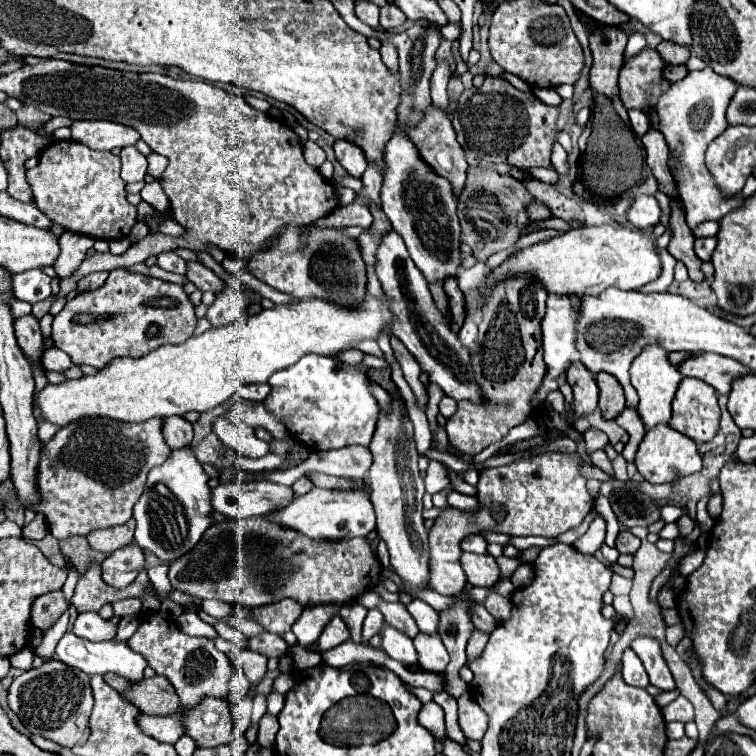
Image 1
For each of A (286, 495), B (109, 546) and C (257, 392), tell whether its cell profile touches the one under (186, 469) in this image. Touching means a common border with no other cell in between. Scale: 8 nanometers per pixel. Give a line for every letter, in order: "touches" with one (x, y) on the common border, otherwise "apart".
A: touches (210, 502)
B: touches (134, 528)
C: apart

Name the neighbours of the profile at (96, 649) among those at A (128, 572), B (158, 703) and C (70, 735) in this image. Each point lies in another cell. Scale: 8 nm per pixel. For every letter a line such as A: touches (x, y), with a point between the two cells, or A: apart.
A: apart
B: touches (125, 678)
C: touches (73, 666)

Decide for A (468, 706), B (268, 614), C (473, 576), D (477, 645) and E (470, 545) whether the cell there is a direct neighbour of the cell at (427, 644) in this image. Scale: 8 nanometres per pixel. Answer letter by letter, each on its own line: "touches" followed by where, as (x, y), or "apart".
A: apart
B: apart
C: apart
D: apart
E: apart

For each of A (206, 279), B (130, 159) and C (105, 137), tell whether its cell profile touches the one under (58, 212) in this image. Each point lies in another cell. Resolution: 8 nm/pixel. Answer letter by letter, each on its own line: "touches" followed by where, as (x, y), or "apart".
A: apart
B: touches (120, 171)
C: touches (91, 147)

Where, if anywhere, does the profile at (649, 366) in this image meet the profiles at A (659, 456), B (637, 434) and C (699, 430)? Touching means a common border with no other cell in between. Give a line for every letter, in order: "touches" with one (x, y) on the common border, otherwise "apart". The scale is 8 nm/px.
A: touches (657, 425)
B: touches (641, 419)
C: touches (673, 399)

